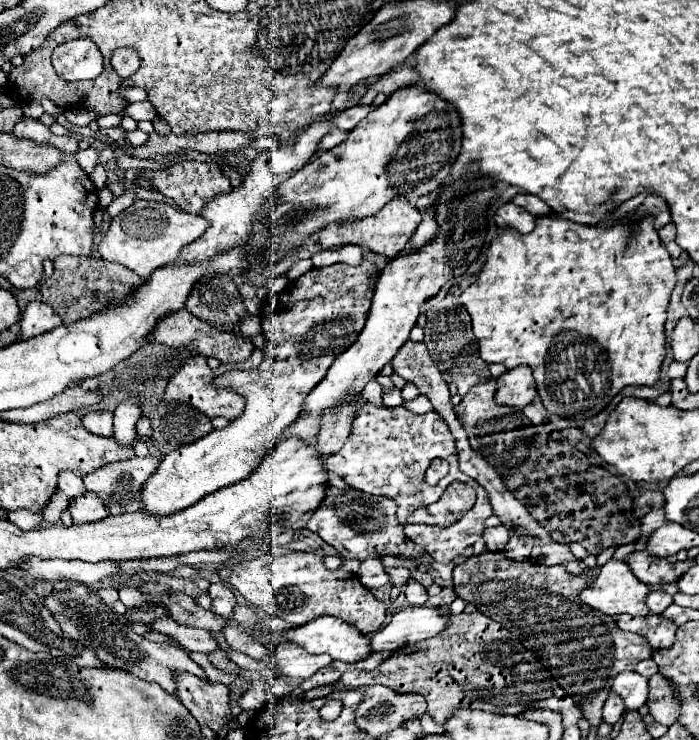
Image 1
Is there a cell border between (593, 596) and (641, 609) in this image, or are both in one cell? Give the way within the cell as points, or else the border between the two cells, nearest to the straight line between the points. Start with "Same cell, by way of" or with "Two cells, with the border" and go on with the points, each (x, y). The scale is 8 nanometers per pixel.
Same cell, by way of (604, 596)

